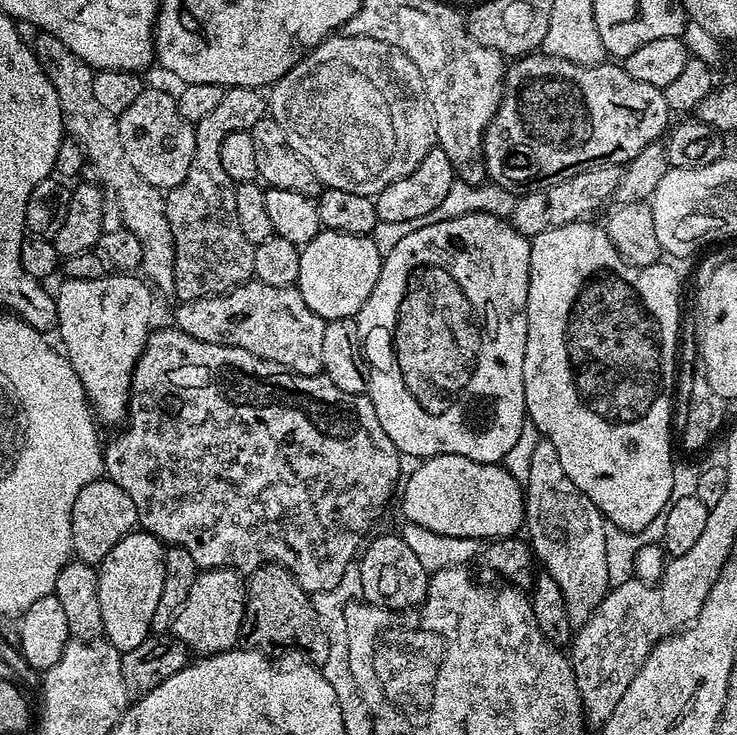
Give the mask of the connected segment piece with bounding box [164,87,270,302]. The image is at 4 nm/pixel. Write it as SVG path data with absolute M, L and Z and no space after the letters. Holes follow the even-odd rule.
M225 87L220 105L194 126L196 145L192 162L195 166L177 188L167 189L164 196L166 218L176 247L174 296L177 301L219 296L253 279L248 269L248 252L254 246L238 227L238 213L234 207L236 185L230 174L216 165L220 163L222 138L226 138L226 134L251 130L259 120L265 119L269 108L269 101L259 88ZM207 164L212 164L212 168L204 168Z

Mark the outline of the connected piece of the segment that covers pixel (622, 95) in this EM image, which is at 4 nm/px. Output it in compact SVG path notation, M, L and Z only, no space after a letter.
M543 54L521 56L513 59L507 65L504 74L504 96L482 137L484 170L491 183L502 186L502 190L510 190L519 198L528 192L537 192L546 186L554 186L554 182L574 178L574 174L582 174L582 170L594 170L611 164L626 166L643 148L657 143L665 135L666 129L669 127L668 116L670 117L670 109L664 97L664 89L658 86L650 86L647 82L638 82L638 78L630 78L630 74L626 74L626 70L619 63L605 62L593 64L591 68L587 68L557 56L545 56Z

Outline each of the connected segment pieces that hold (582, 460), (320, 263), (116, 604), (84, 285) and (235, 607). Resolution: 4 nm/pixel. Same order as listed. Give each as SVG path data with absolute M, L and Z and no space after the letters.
M587 219L576 220L573 224L566 226L558 226L554 230L542 230L542 234L531 237L532 246L530 250L530 286L528 287L528 301L526 302L526 314L528 315L528 333L526 334L526 358L522 362L522 378L524 379L524 407L526 416L529 421L536 423L536 428L540 431L539 435L543 439L549 440L554 446L554 450L558 450L558 458L562 458L562 466L566 469L566 474L570 474L570 482L574 482L574 486L578 486L582 490L582 494L586 494L586 498L590 498L590 502L594 502L594 506L598 506L598 510L604 515L605 521L612 523L614 526L621 528L626 532L640 532L644 528L650 526L656 518L658 518L667 509L670 501L673 499L672 487L674 486L674 456L672 456L672 387L676 384L676 343L680 340L680 276L671 268L667 262L651 264L650 266L634 266L627 264L622 258L622 254L618 254L618 250L614 246L614 242L610 242L607 231L603 227L600 228L596 224L588 224Z
M326 228L300 248L295 287L299 288L306 306L310 306L310 310L325 322L347 320L355 317L366 298L370 298L378 282L381 263L378 246L374 246L371 236L342 234Z
M133 530L98 566L98 606L102 606L103 639L122 654L134 650L134 646L141 644L152 632L154 610L162 595L164 549L165 545L158 538L143 530Z
M136 274L65 279L62 284L54 292L56 328L64 343L62 351L74 374L78 374L82 382L84 397L88 400L97 425L104 427L105 424L106 427L115 429L125 423L132 375L148 341L148 334L154 328L153 289Z
M206 568L197 571L194 586L190 586L186 602L182 602L182 610L178 610L172 620L171 635L182 641L189 653L201 657L233 651L237 647L236 640L241 639L240 627L247 601L245 577L236 569Z

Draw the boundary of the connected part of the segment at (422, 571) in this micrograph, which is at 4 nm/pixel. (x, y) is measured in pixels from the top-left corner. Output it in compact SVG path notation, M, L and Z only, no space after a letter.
M400 535L375 536L367 541L366 547L358 556L362 578L360 596L363 603L401 610L415 608L428 597L429 572L422 566L422 562L418 562L418 557L411 552L410 546L406 546Z

